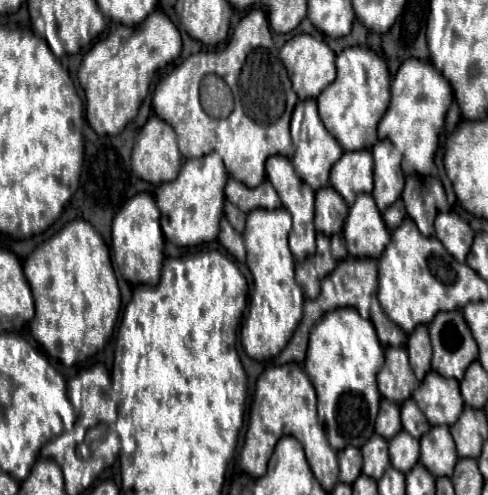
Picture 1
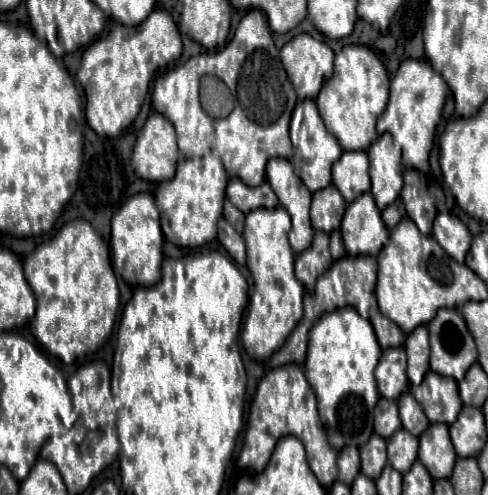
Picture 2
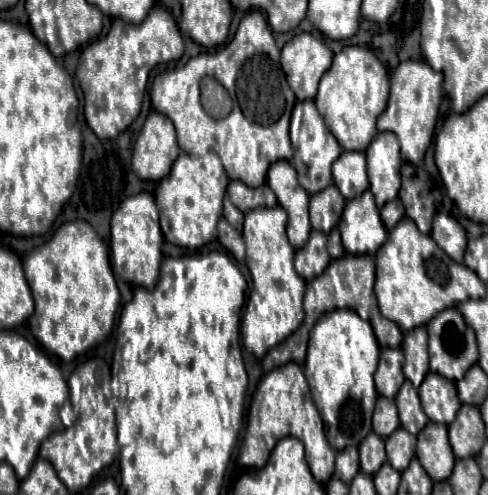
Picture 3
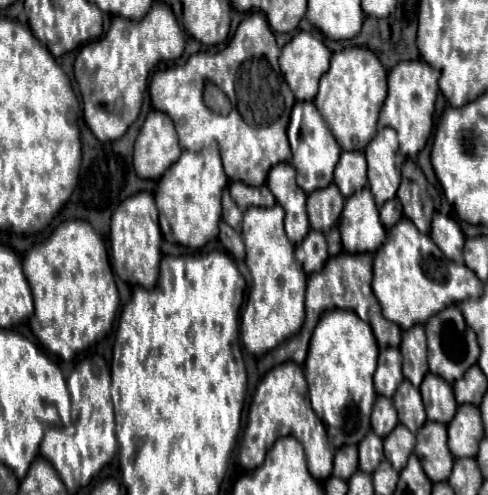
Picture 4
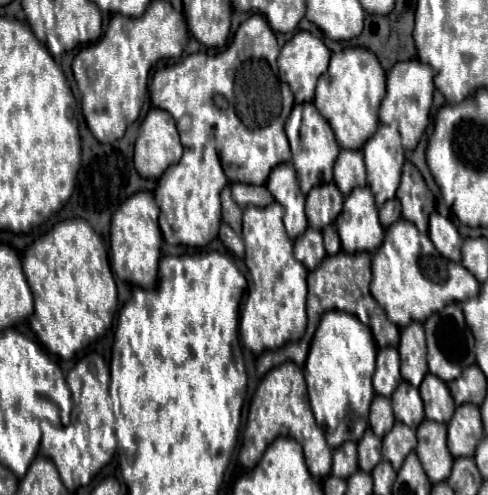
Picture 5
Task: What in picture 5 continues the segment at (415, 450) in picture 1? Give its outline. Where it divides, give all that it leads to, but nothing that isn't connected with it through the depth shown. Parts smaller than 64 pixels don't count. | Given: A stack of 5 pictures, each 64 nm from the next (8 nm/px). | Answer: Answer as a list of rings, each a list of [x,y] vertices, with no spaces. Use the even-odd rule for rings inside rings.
[[[396,422],[394,428],[382,438],[382,458],[392,464],[392,468],[400,468],[410,450],[416,448],[416,434],[406,424]]]

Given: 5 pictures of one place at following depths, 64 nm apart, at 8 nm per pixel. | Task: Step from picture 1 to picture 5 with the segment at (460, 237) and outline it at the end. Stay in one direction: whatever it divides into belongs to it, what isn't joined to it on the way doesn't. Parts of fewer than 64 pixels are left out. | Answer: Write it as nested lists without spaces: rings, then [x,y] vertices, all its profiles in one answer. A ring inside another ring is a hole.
[[[438,212],[430,214],[430,228],[428,228],[428,236],[432,240],[432,244],[436,246],[436,250],[448,258],[458,262],[460,260],[460,234],[456,230],[456,226],[448,220],[442,218]]]

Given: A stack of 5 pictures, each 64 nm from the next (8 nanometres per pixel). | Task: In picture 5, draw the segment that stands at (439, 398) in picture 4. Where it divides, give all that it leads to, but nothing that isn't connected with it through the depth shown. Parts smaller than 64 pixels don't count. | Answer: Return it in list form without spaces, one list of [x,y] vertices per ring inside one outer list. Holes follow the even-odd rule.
[[[426,374],[420,384],[420,396],[422,396],[428,420],[448,422],[452,418],[454,400],[452,400],[444,380],[440,380],[438,376]]]

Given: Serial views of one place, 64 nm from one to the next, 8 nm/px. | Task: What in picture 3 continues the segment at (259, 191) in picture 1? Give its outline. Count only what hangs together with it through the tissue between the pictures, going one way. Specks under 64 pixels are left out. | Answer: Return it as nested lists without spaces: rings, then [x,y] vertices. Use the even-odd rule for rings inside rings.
[[[232,180],[228,184],[228,196],[232,204],[236,204],[236,208],[240,208],[242,212],[248,212],[258,206],[268,206],[268,208],[276,206],[276,196],[266,184],[262,184],[260,188],[248,188],[244,182]]]

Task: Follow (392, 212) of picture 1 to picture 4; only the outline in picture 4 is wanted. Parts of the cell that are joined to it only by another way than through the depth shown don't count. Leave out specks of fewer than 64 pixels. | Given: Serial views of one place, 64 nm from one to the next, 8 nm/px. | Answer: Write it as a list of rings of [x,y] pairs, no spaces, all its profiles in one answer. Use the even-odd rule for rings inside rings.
[[[398,198],[388,200],[382,208],[380,208],[380,222],[384,224],[384,228],[392,228],[392,224],[396,224],[402,218],[402,204]]]

